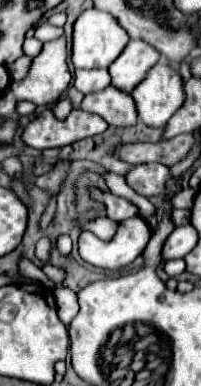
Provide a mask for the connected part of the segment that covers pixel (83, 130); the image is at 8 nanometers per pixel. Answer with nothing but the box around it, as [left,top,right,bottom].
[21,109,109,149]

